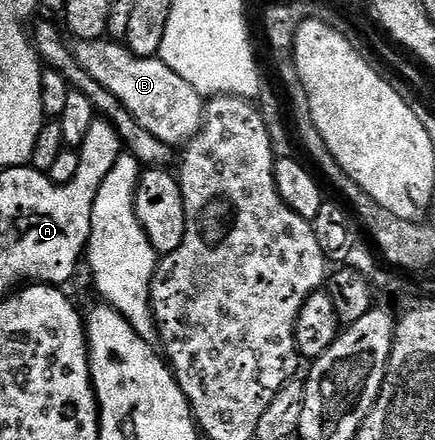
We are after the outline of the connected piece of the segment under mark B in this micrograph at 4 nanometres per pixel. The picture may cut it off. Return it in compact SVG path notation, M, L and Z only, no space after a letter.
M99 39L96 41L81 41L75 44L73 54L78 68L87 78L100 85L109 96L126 107L127 113L147 133L156 139L160 139L167 147L181 146L190 140L198 131L202 110L203 98L194 91L190 84L180 79L171 68L161 61L161 58L148 59L135 58L125 46L118 41Z

